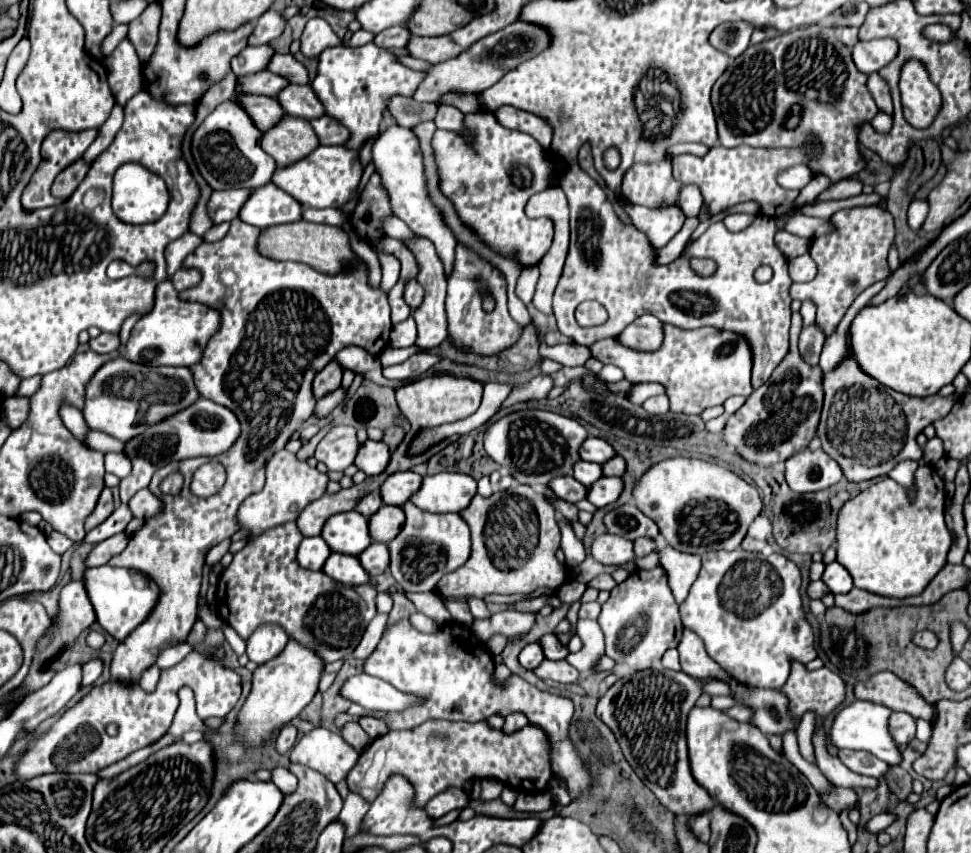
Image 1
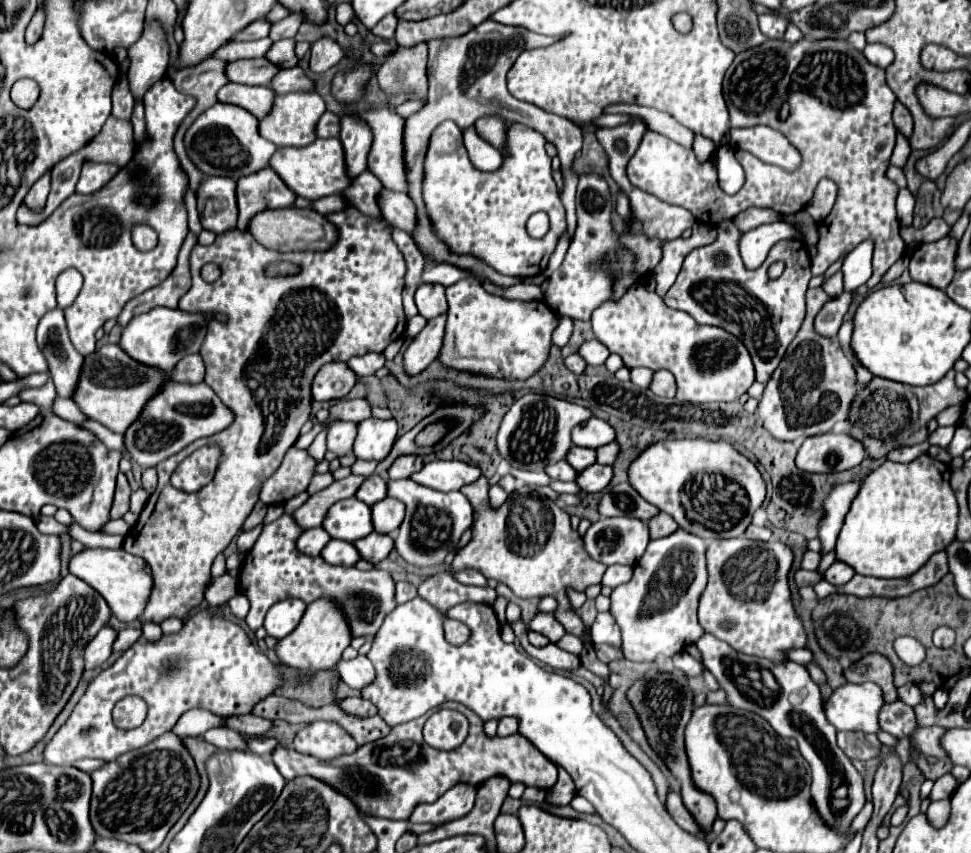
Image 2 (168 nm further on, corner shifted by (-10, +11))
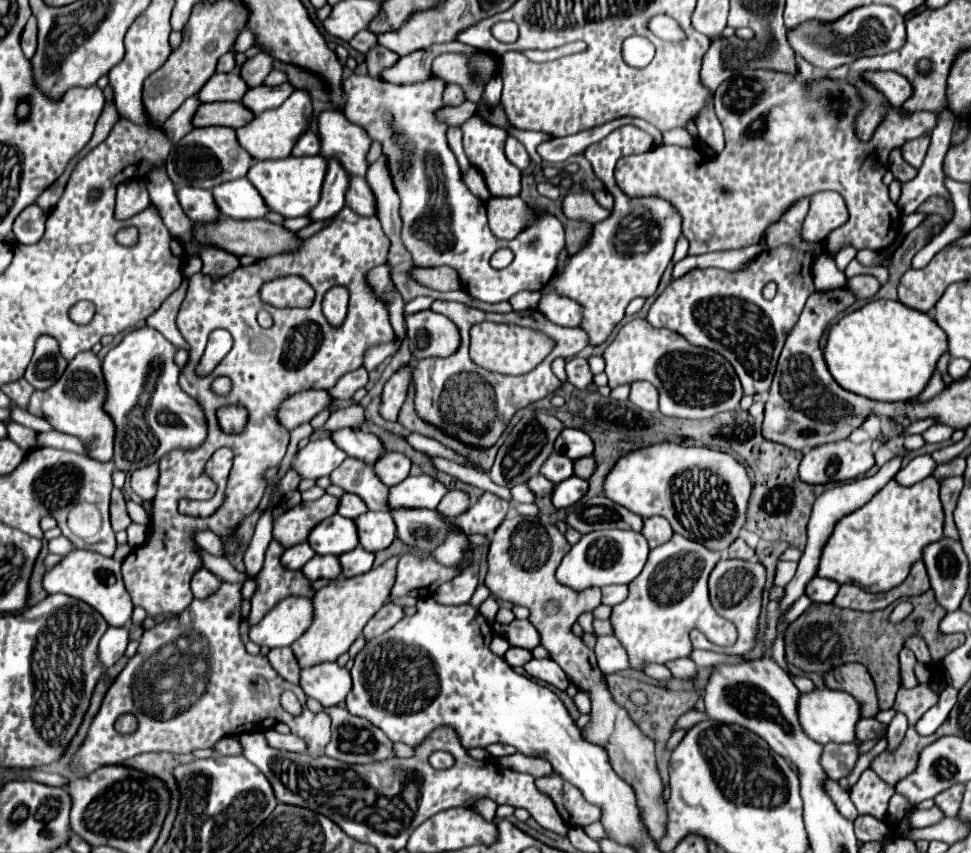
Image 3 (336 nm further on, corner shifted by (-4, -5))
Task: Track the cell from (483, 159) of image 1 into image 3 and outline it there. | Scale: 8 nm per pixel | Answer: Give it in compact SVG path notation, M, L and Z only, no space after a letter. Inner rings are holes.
M352 74L344 82L346 118L366 128L372 140L380 140L384 154L390 160L392 176L400 194L404 246L420 268L454 268L460 276L462 288L484 302L510 300L522 290L542 290L556 270L558 252L564 248L564 228L548 210L532 210L530 226L526 226L514 240L498 240L490 232L486 204L460 180L456 156L446 142L448 126L434 118L434 110L442 106L442 88L444 80L436 76L414 86L396 86L386 80L358 74ZM532 240L538 240L536 246L530 246ZM500 248L512 250L514 260L510 266L496 270L490 266L490 258Z

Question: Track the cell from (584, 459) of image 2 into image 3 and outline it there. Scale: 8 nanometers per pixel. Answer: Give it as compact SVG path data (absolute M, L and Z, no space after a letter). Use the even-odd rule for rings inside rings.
M552 454L540 472L542 472L548 480L552 480L554 484L560 484L560 482L564 482L566 478L574 476L574 466L572 466L572 460L568 460L566 456Z

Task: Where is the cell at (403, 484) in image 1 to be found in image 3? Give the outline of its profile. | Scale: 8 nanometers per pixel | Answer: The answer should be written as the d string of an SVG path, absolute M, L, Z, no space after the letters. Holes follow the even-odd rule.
M386 452L376 462L376 474L386 486L400 484L402 480L406 480L410 476L410 460L404 454Z

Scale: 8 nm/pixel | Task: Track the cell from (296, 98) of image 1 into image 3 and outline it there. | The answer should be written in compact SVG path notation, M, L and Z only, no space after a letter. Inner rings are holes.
M290 82L280 84L280 86L260 86L260 88L250 88L244 96L244 106L248 106L254 114L260 114L264 110L272 110L294 92L294 86Z

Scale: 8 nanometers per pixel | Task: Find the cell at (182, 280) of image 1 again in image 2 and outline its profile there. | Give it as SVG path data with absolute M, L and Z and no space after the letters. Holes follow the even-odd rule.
M188 234L184 244L182 244L182 250L178 254L178 266L172 270L172 274L160 284L160 286L154 286L150 290L146 290L144 294L136 296L134 300L130 300L122 314L118 316L118 324L120 326L126 326L130 322L130 318L142 314L142 312L150 312L152 308L158 308L158 306L168 306L168 308L176 308L178 306L178 300L190 290L190 264L188 264L188 256L192 252L192 246L194 242L198 242L198 236L196 234Z

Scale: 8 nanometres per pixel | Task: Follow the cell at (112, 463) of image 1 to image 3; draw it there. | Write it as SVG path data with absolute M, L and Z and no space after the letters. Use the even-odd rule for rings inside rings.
M58 430L38 434L36 442L38 442L38 446L52 446L52 448L62 448L62 450L72 450L72 452L78 452L78 454L88 452L88 446L78 436L64 434L64 432L58 432Z

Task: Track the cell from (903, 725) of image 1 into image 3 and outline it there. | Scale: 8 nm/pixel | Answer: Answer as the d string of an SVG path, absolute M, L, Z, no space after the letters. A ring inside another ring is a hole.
M862 718L860 724L856 726L856 738L858 742L866 742L866 740L876 740L882 738L886 734L886 724L878 722L876 718Z

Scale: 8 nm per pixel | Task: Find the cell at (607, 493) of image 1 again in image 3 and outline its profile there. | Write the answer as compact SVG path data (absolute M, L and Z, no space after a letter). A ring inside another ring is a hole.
M572 476L560 484L556 484L556 492L552 492L552 504L556 508L568 508L576 504L588 492L588 482Z

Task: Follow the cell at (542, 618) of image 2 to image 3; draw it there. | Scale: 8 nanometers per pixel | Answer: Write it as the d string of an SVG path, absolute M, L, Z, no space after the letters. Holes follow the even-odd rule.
M514 620L508 626L500 626L496 622L492 628L496 634L504 634L508 638L510 646L520 646L520 648L528 648L528 650L534 650L536 646L540 646L540 634L528 620Z

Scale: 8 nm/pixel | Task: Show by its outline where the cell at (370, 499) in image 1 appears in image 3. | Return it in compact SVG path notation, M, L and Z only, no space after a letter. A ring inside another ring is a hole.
M344 494L340 498L340 508L338 512L344 516L344 518L352 518L356 520L358 516L362 516L364 512L368 512L368 506L364 504L364 500L360 496L354 496L354 494Z

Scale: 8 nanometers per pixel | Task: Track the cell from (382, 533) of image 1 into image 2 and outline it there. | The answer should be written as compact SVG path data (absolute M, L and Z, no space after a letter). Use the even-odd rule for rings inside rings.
M384 498L372 506L372 526L380 534L392 534L404 520L404 504L396 498Z

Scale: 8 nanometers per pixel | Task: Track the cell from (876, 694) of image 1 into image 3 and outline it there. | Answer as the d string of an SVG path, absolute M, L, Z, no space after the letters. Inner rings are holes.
M844 664L842 668L834 668L824 676L824 682L828 688L844 690L860 700L864 718L874 718L880 712L874 680L862 664Z

